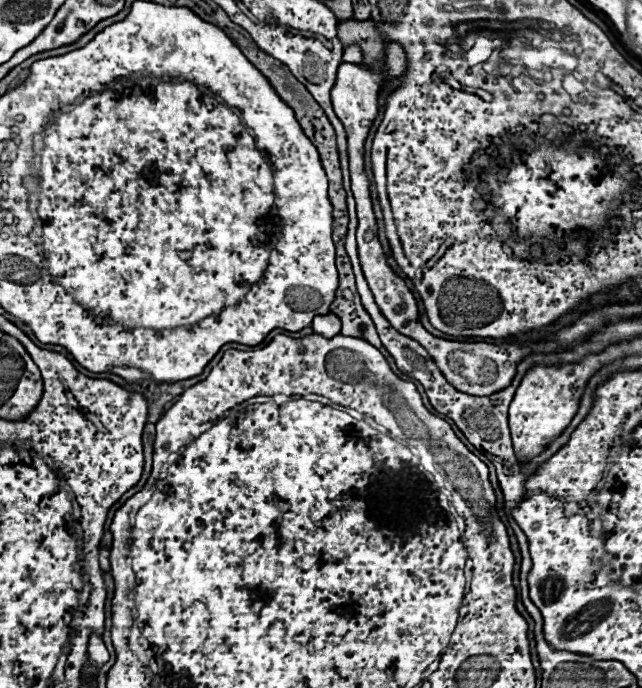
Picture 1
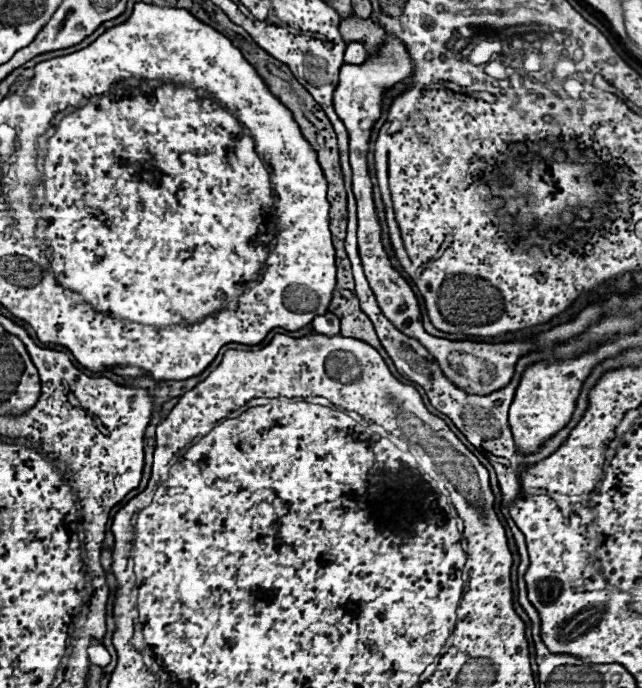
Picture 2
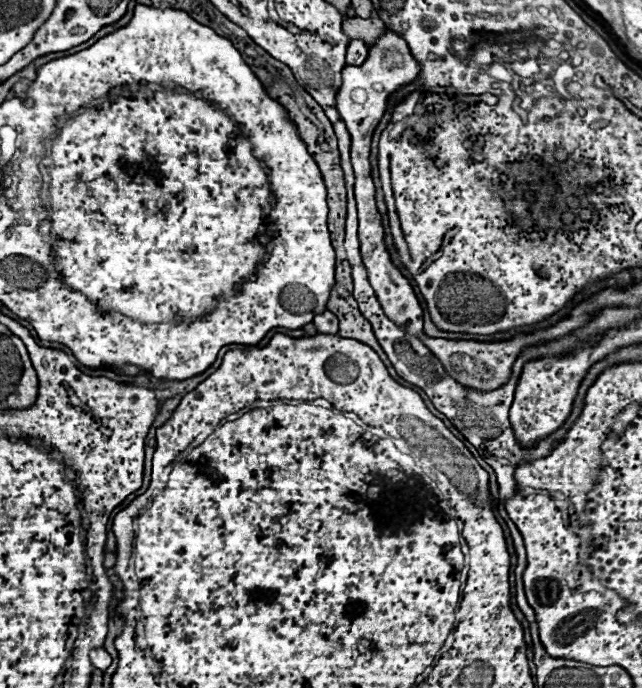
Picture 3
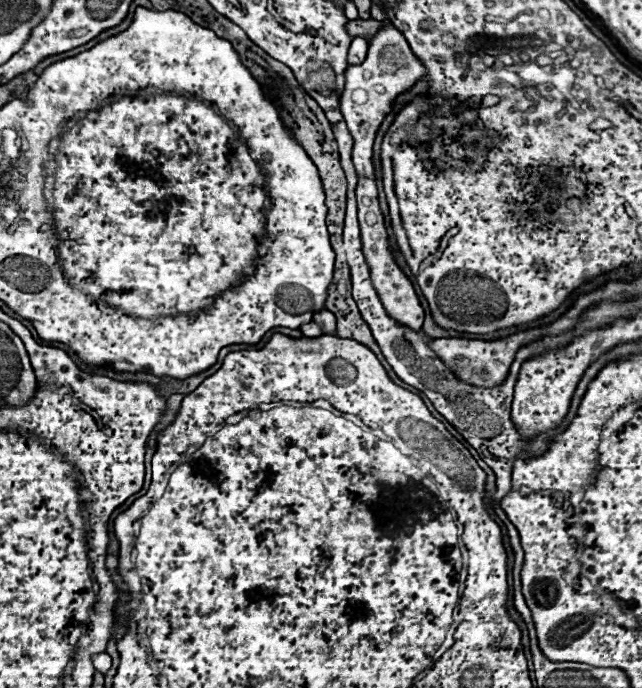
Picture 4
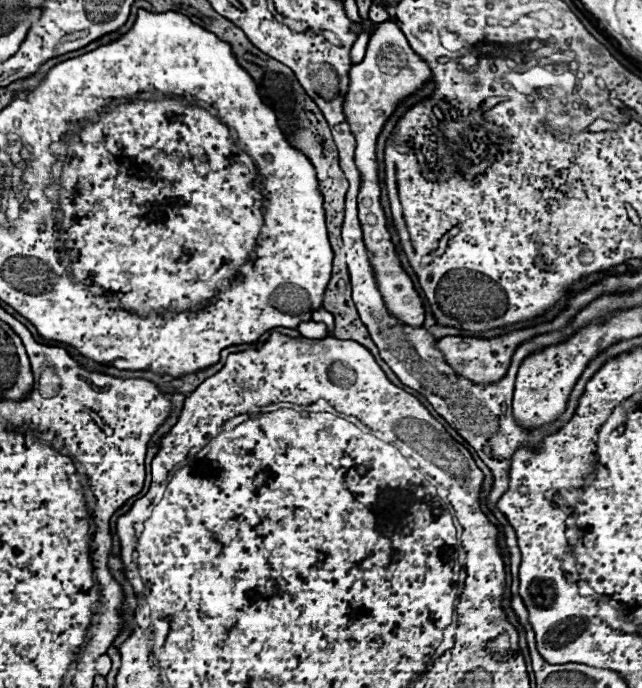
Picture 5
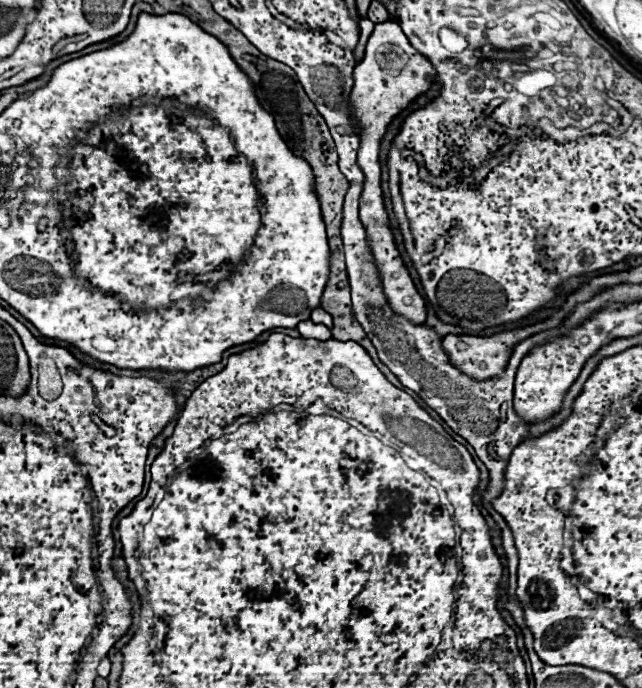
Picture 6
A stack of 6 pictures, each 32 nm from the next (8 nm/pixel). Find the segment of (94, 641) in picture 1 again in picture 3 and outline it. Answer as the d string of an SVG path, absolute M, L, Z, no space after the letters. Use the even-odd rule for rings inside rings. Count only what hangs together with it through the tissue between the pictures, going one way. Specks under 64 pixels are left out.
M94 648L94 650L90 650L90 660L92 660L92 664L102 670L102 672L105 672L106 668L108 668L112 662L110 654L108 654L104 648Z

